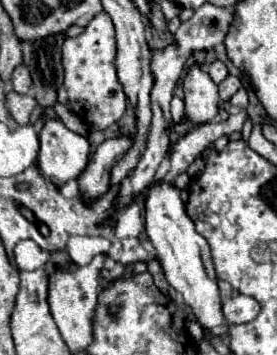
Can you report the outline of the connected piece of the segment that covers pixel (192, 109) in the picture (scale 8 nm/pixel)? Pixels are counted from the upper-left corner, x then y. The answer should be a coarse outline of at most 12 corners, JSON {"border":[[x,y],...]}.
{"border":[[199,66],[183,82],[185,114],[207,124],[219,114],[217,84]]}

